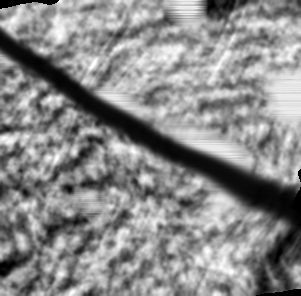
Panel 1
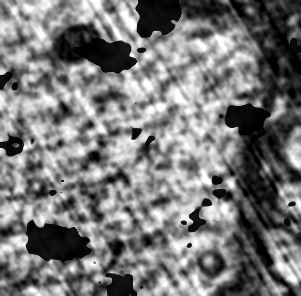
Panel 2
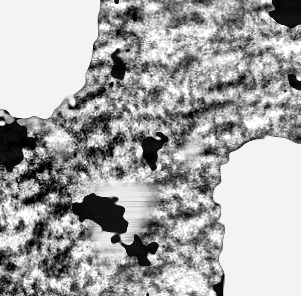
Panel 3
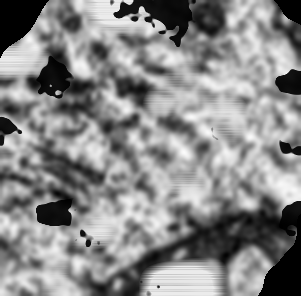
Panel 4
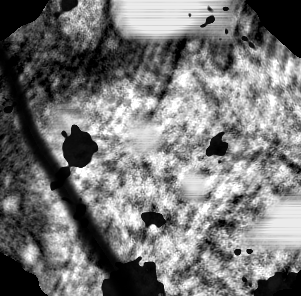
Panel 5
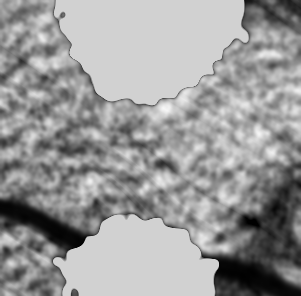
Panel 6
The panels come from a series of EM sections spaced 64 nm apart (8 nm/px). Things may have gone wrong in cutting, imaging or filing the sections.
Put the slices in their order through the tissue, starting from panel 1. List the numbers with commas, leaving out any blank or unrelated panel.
1, 3, 6, 4, 2, 5

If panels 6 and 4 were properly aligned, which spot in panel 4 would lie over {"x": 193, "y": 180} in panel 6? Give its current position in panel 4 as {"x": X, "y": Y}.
{"x": 196, "y": 162}

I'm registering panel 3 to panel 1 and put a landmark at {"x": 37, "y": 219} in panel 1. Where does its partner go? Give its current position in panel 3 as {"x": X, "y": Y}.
{"x": 31, "y": 225}

